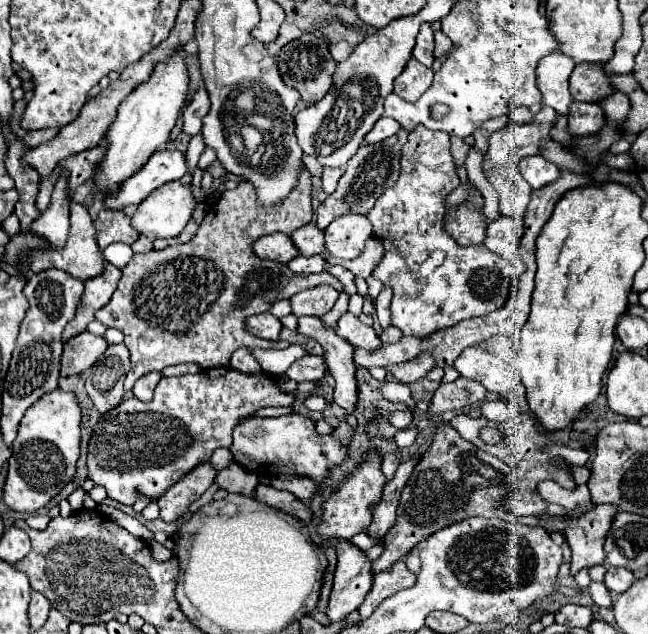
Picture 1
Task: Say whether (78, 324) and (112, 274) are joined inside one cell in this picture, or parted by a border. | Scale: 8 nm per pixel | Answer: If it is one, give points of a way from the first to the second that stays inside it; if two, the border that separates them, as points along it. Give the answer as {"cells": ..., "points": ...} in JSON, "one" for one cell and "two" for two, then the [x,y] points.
{"cells":"one","points":[[108,290]]}

